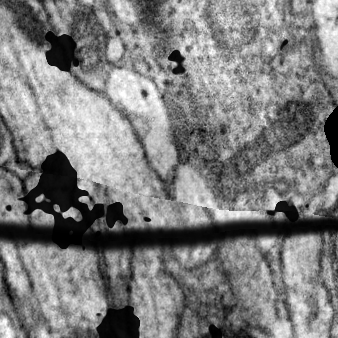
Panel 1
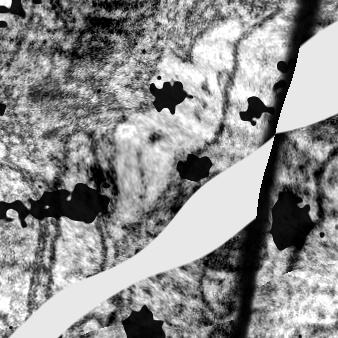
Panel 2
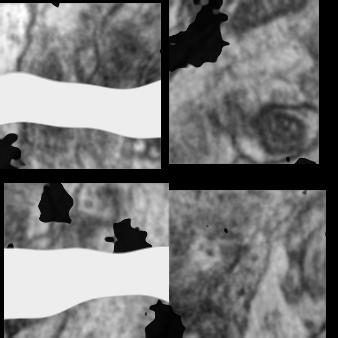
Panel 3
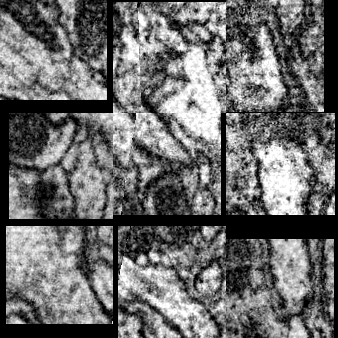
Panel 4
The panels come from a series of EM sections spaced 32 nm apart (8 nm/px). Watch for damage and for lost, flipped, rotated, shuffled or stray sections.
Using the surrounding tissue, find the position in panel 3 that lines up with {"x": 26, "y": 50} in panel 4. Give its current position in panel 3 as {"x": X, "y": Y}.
{"x": 263, "y": 42}

